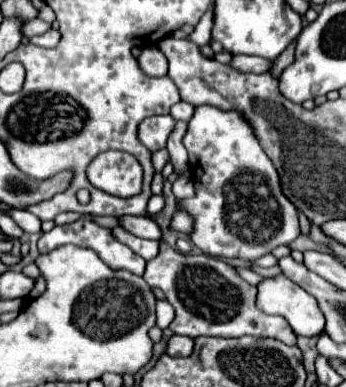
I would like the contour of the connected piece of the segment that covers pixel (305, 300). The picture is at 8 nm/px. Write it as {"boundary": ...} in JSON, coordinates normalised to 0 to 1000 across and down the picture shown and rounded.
{"boundary":[[[821,711],[769,721],[746,736],[740,788],[769,809],[821,819],[855,866],[919,871],[936,855],[942,824],[913,773]]]}

